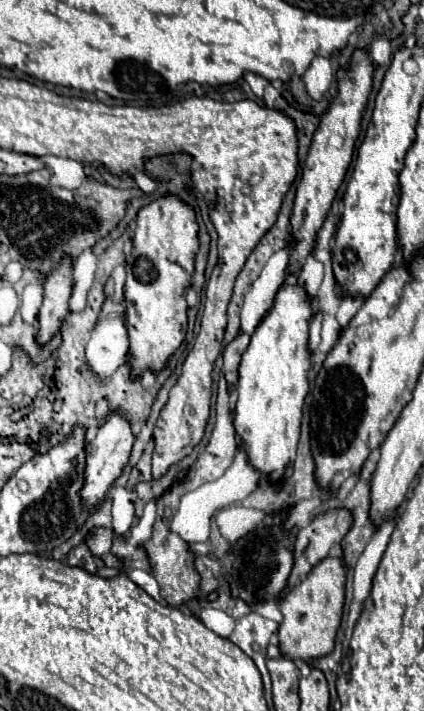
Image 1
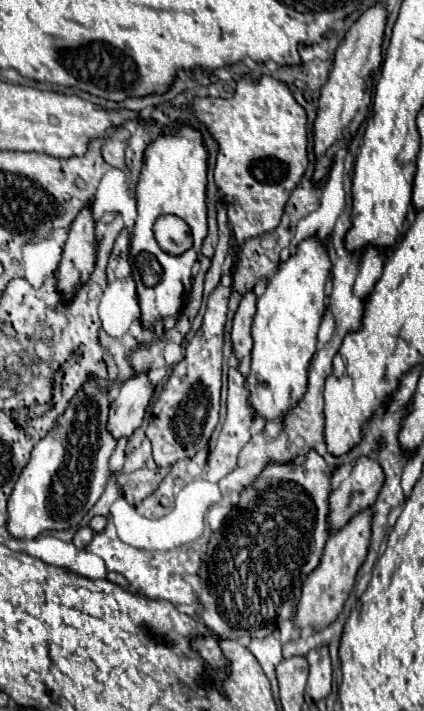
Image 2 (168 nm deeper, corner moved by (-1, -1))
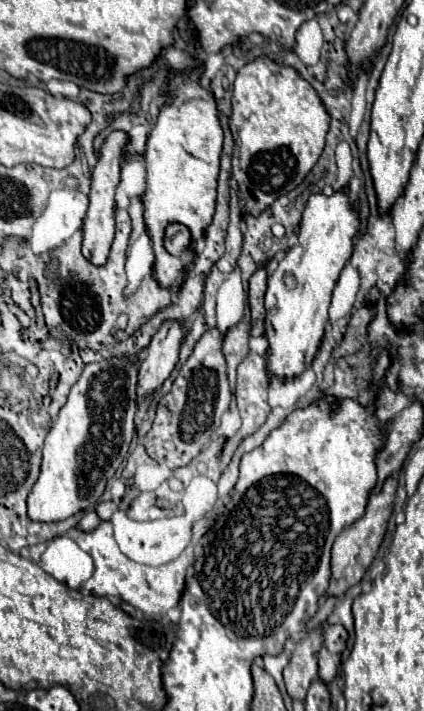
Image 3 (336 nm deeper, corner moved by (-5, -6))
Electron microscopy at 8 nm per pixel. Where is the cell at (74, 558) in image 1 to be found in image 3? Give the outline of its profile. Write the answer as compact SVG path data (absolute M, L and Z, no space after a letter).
M90 509L90 511L84 513L84 517L82 517L82 521L80 521L78 527L80 527L82 531L92 531L92 529L96 529L100 523L102 523L102 519L98 517L98 513L96 513L94 509Z

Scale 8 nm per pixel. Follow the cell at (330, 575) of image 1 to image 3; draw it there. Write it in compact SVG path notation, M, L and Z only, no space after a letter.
M388 477L380 489L380 493L376 495L370 495L370 501L368 501L368 507L366 507L366 513L362 519L358 519L354 525L346 527L334 541L334 547L332 547L332 579L330 579L330 587L328 587L328 595L334 595L334 597L340 597L344 595L352 585L360 583L360 579L364 577L368 565L372 563L374 555L378 553L378 547L384 539L384 533L386 533L386 525L388 525L388 519L392 515L392 505L394 505L394 495L396 495L396 489L398 489L398 481L394 477Z

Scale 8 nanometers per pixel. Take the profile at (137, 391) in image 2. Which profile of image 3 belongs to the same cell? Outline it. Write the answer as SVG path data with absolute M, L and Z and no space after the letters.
M166 319L152 337L148 357L140 365L140 379L138 379L140 399L146 391L160 389L162 383L170 377L174 365L178 363L182 341L184 341L182 323Z

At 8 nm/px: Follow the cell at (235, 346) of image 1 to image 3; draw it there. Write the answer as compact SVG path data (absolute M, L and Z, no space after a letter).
M264 263L260 267L260 271L256 271L256 275L252 275L250 279L250 287L248 287L248 303L250 303L250 311L252 311L252 337L258 337L264 333L264 291L266 291L266 265Z

